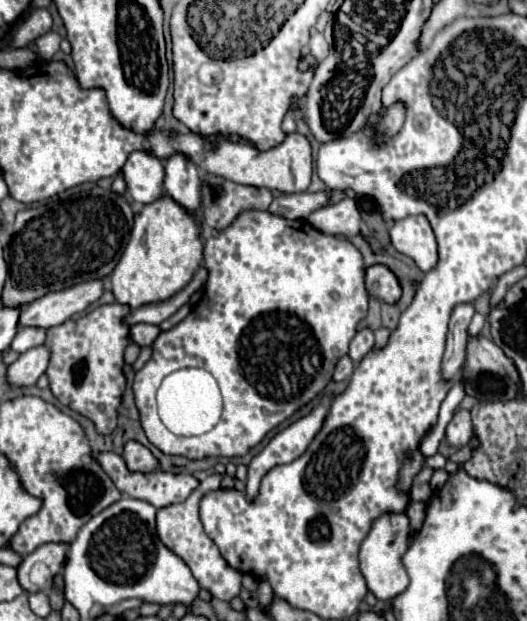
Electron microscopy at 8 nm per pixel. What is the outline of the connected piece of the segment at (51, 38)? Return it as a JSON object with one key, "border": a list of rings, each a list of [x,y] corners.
{"border":[[[49,31],[49,33],[45,33],[43,37],[39,37],[39,39],[35,41],[35,45],[37,45],[37,49],[39,49],[39,57],[45,59],[45,61],[49,61],[49,59],[59,51],[59,43],[61,43],[61,37],[59,37],[59,33],[55,33],[55,31]]]}

